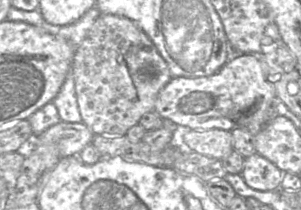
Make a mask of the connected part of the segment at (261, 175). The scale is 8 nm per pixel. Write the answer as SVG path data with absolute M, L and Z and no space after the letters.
M255 153L244 159L241 175L249 187L267 191L279 190L284 173L274 163Z

